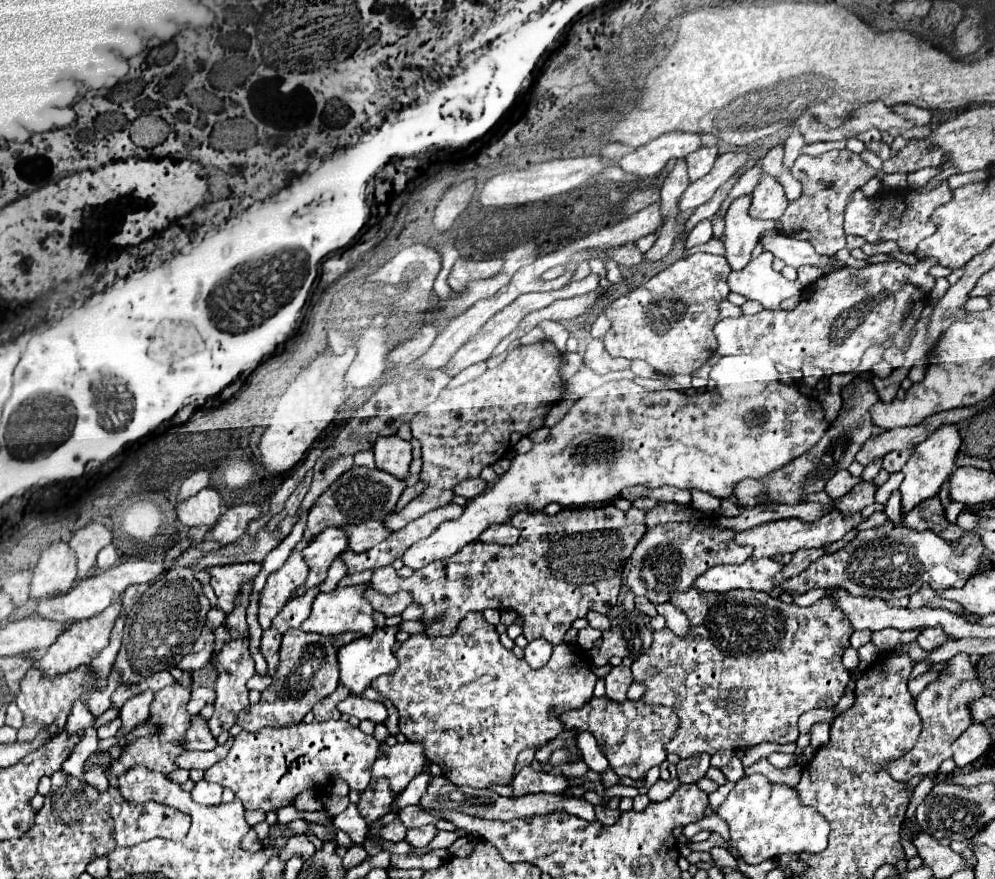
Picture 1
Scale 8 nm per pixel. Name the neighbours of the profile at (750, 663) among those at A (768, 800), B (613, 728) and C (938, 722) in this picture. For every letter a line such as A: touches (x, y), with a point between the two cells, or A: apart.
A: apart
B: touches (674, 712)
C: apart

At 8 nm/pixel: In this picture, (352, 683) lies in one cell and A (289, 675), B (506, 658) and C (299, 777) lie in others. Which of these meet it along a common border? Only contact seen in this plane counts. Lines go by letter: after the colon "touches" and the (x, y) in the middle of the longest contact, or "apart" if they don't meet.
A: touches (337, 660)
B: touches (387, 673)
C: apart

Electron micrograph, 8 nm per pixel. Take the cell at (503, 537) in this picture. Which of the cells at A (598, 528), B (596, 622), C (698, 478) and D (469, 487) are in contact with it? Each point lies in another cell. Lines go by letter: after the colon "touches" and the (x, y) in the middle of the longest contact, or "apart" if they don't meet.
A: touches (503, 545)
B: apart
C: touches (489, 526)
D: apart

